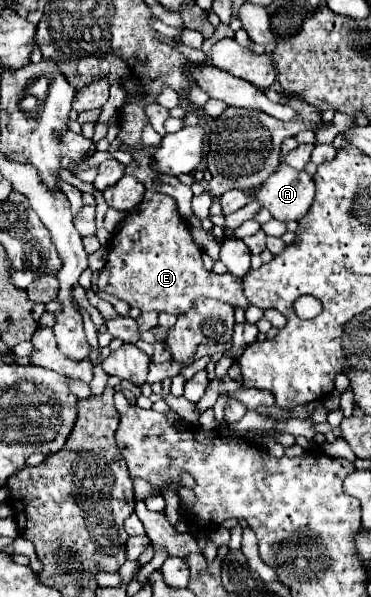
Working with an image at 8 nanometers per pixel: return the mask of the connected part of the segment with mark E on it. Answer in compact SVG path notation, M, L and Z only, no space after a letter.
M153 191L145 193L139 209L133 213L127 213L121 227L115 231L111 245L109 245L109 259L97 279L97 287L101 291L125 301L129 307L137 307L141 311L157 311L157 313L165 311L165 313L173 313L173 315L181 315L183 311L187 311L197 297L219 299L233 307L239 305L243 309L249 305L249 301L243 295L241 279L237 279L233 275L215 275L215 273L205 271L205 267L201 263L201 249L191 237L189 223L179 215L175 199L169 195L163 195L163 193L153 193Z

